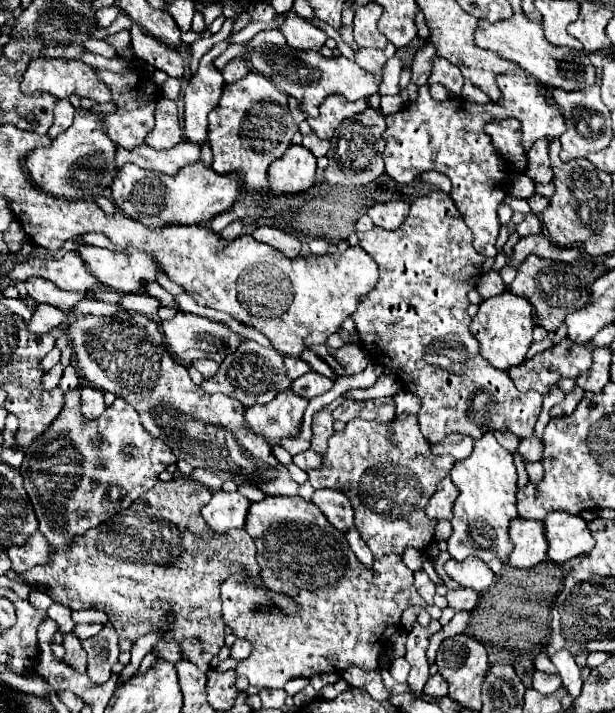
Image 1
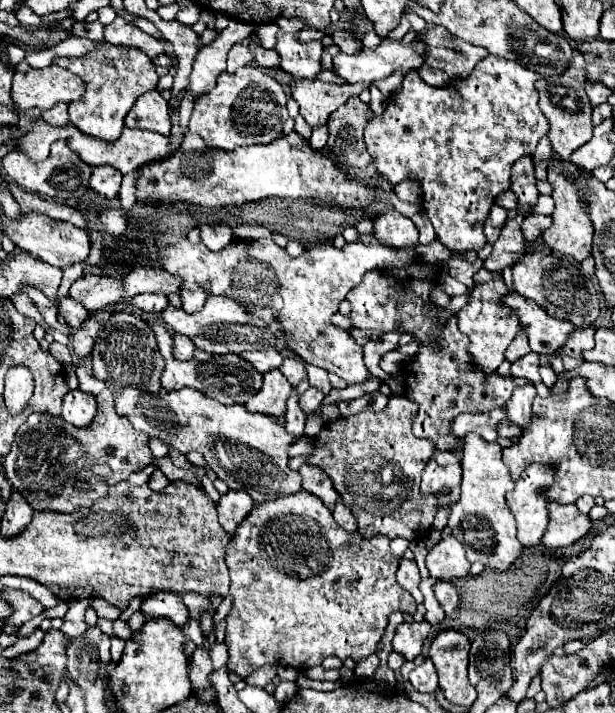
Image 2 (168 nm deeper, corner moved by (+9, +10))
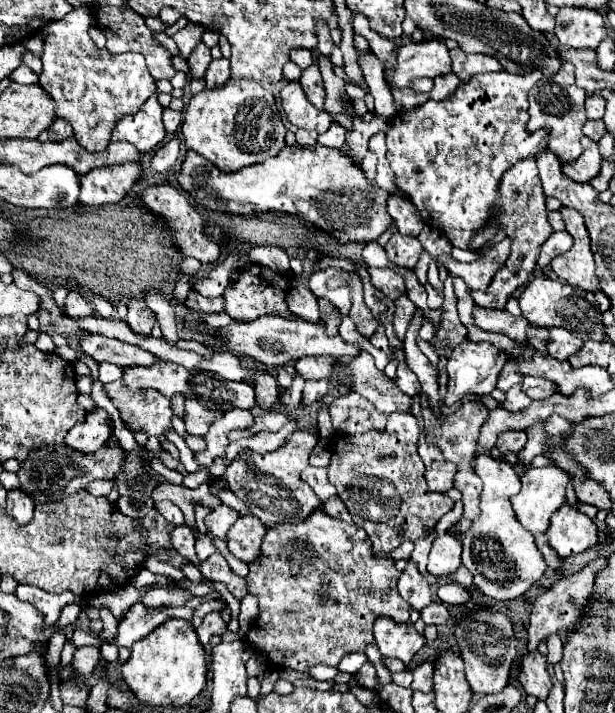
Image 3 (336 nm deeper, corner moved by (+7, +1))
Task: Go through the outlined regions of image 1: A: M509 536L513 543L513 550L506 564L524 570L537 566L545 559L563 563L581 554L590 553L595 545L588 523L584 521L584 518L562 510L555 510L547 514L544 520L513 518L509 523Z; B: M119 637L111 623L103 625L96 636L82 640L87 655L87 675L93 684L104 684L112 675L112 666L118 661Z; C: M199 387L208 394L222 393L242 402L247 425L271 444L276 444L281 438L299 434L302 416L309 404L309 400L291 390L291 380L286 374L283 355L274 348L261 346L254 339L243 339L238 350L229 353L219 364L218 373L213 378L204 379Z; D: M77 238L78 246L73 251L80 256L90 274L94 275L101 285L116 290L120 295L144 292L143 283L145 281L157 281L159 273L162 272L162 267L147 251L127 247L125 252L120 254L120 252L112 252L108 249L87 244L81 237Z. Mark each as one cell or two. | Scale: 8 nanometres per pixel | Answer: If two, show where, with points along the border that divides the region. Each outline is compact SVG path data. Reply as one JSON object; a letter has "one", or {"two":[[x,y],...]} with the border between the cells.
{"A":{"two":[[543,520],[547,542],[547,558]]},"B":"one","C":{"two":[[290,389],[282,389],[263,405],[256,404],[245,408]]},"D":"one"}

